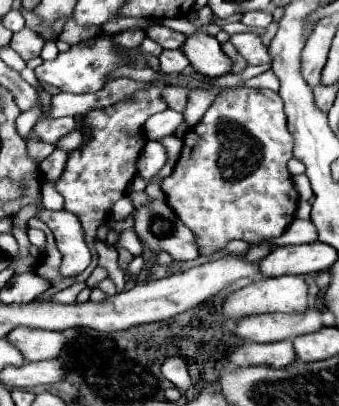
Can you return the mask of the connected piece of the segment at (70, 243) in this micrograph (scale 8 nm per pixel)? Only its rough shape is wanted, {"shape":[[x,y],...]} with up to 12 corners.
{"shape":[[43,209],[63,255],[61,273],[79,275],[91,263],[77,217]]}

